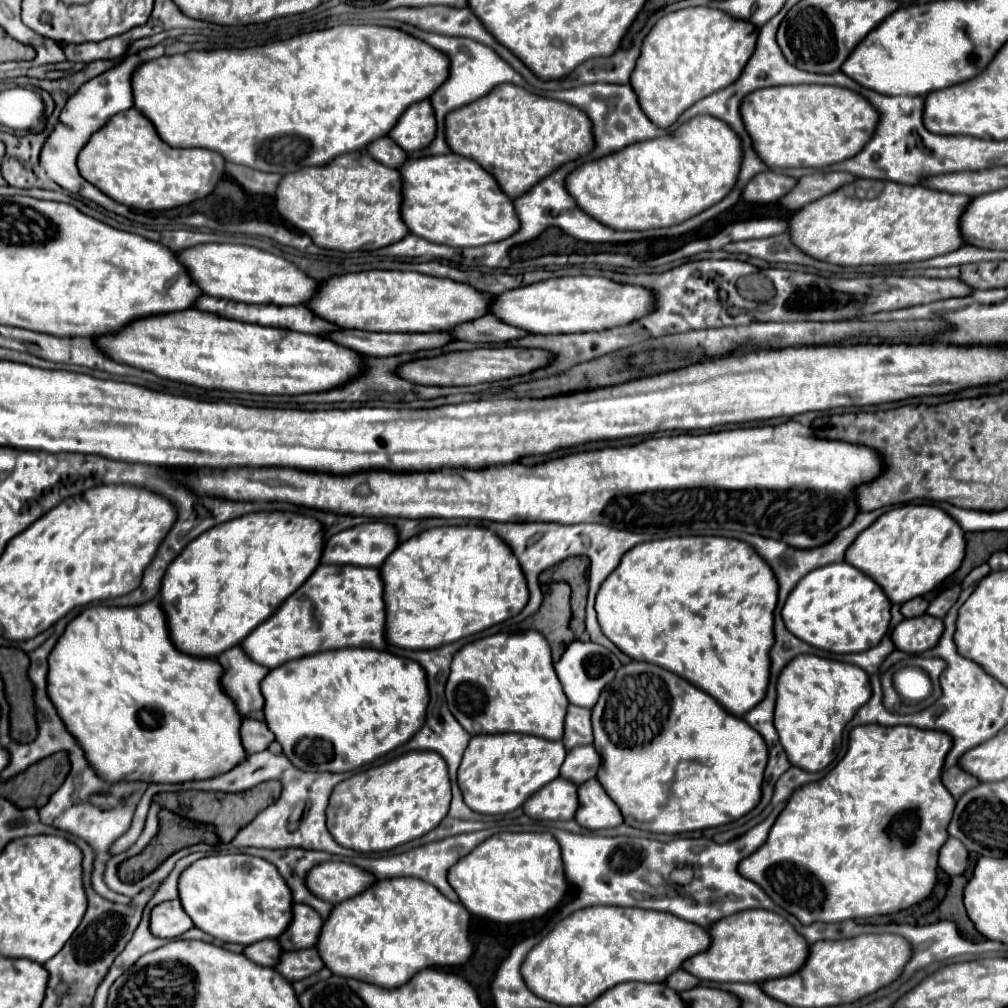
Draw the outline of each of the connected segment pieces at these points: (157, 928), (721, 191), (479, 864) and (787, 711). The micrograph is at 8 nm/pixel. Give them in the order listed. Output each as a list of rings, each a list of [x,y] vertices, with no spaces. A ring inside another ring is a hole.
[[[179,899],[165,901],[151,911],[151,931],[157,937],[175,939],[193,927],[191,917],[185,913]]]
[[[699,115],[679,125],[673,133],[659,137],[657,141],[629,145],[603,159],[581,165],[567,177],[567,189],[569,193],[573,193],[577,205],[585,213],[591,213],[593,219],[609,225],[611,229],[645,231],[655,227],[673,227],[725,199],[737,183],[741,159],[741,137],[725,121],[711,115]]]
[[[507,831],[489,837],[449,871],[449,883],[471,915],[495,923],[519,923],[543,917],[561,903],[567,891],[561,847],[557,839],[547,831]]]
[[[817,655],[795,657],[777,681],[775,729],[791,765],[805,771],[825,769],[837,755],[843,727],[871,697],[869,675],[851,663],[823,659]]]

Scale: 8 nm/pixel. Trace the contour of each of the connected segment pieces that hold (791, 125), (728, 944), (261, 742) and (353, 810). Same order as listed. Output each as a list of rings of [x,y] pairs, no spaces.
[[[785,85],[753,91],[741,105],[753,147],[769,167],[829,167],[855,157],[873,137],[879,113],[859,93],[831,85]]]
[[[747,909],[709,927],[711,947],[683,963],[683,969],[703,981],[763,983],[797,973],[809,955],[809,943],[781,915],[767,909]]]
[[[245,719],[243,727],[241,727],[241,739],[243,739],[245,751],[257,753],[257,751],[265,751],[269,747],[269,743],[275,741],[275,735],[271,733],[271,729],[267,727],[265,721]]]
[[[409,751],[389,763],[383,763],[379,767],[369,767],[341,781],[333,789],[329,799],[327,827],[333,839],[347,849],[361,851],[361,853],[389,851],[397,845],[419,839],[431,829],[435,829],[441,823],[441,819],[447,815],[449,803],[451,803],[451,783],[449,783],[447,765],[443,757],[433,751]]]

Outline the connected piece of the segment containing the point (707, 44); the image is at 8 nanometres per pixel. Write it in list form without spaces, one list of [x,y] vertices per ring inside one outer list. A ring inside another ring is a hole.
[[[687,7],[661,17],[645,37],[641,57],[637,59],[631,77],[631,87],[637,93],[639,105],[645,109],[645,115],[649,115],[655,125],[671,127],[679,119],[679,115],[693,103],[735,83],[755,51],[757,35],[759,29],[753,23],[729,17],[725,11],[711,7]]]

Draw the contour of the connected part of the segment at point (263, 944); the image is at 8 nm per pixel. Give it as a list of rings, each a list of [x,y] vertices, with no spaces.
[[[259,941],[245,947],[245,955],[263,967],[275,967],[281,957],[281,945],[279,941]]]

